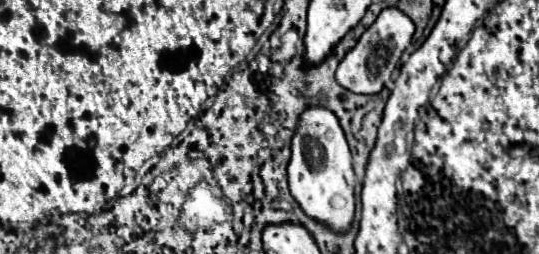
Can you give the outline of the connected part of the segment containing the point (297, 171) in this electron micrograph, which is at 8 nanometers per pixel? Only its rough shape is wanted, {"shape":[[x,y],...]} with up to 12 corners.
{"shape":[[329,109],[293,137],[289,189],[333,233],[355,215],[351,151]]}

